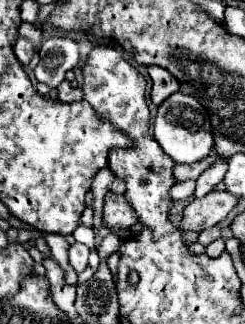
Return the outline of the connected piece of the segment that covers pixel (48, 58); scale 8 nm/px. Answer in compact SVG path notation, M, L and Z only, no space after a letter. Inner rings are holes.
M48 37L40 47L40 63L34 69L38 81L58 87L64 81L66 71L78 65L80 43L72 37Z

